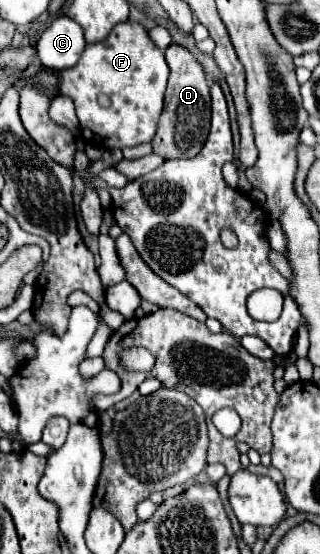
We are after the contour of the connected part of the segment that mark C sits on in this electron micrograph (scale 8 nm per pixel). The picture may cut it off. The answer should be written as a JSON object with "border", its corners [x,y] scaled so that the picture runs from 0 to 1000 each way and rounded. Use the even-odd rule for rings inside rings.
{"border":[[[178,31],[116,70],[116,99],[153,125],[216,125],[241,117],[266,92],[259,52],[216,31]]]}

